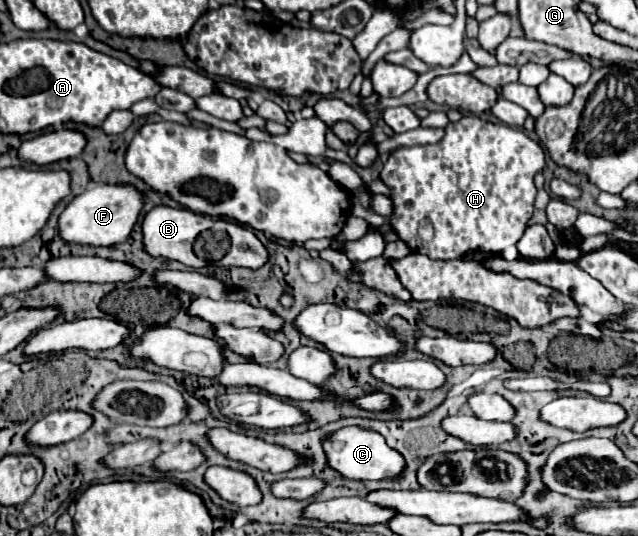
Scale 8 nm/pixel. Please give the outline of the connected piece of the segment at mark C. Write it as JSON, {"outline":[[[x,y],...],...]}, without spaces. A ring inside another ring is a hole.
{"outline":[[[345,426],[333,432],[329,438],[323,440],[323,452],[327,458],[327,466],[339,472],[349,480],[383,480],[383,478],[397,478],[399,472],[405,468],[405,460],[399,452],[387,446],[385,438],[375,430],[365,430],[359,426]]]}

